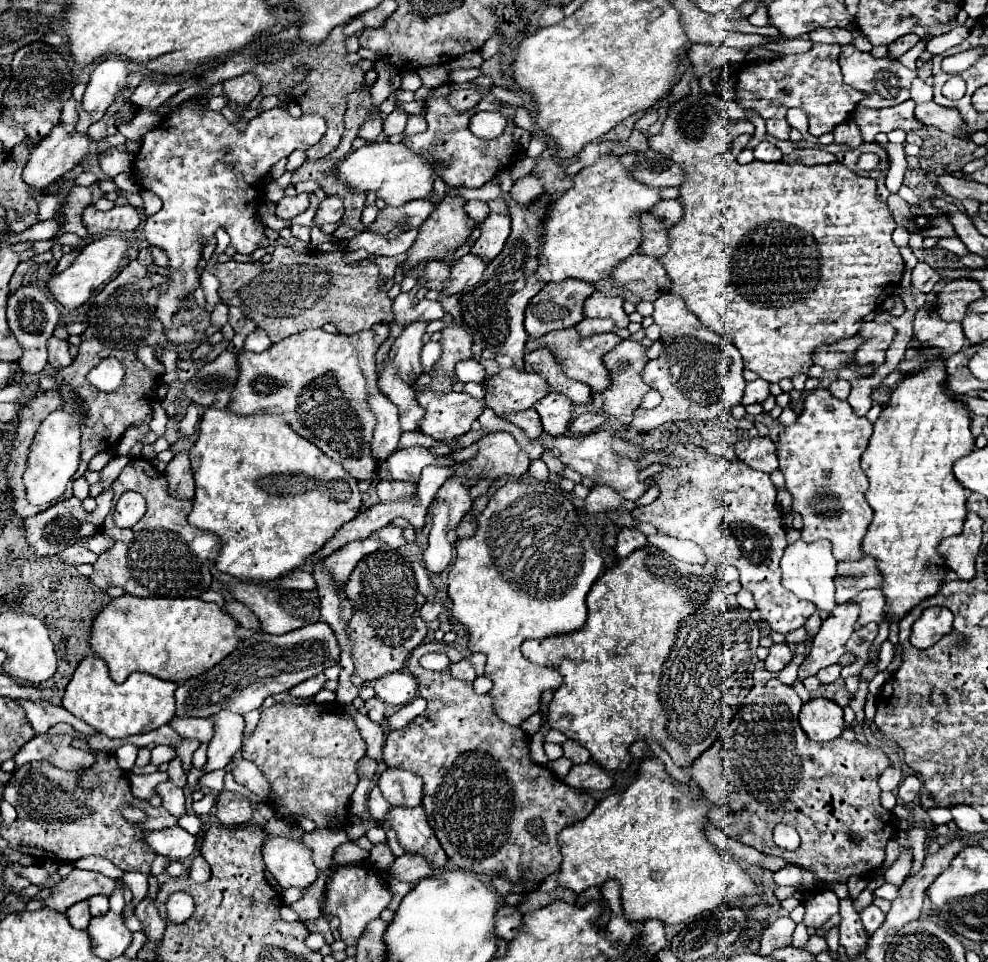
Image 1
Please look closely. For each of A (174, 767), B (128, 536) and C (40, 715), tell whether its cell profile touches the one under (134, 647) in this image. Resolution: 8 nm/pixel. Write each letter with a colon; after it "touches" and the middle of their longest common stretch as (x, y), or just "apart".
A: apart
B: touches (161, 596)
C: apart

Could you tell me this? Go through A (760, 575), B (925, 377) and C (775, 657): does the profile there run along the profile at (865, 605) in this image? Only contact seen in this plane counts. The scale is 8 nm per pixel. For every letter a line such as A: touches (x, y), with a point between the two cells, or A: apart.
A: apart
B: touches (884, 600)
C: apart

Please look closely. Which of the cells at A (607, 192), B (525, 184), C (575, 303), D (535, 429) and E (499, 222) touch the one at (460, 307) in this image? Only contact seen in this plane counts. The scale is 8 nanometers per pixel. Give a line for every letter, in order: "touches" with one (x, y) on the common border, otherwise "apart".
A: touches (541, 244)
B: touches (520, 205)
C: touches (525, 310)
D: apart
E: touches (504, 243)

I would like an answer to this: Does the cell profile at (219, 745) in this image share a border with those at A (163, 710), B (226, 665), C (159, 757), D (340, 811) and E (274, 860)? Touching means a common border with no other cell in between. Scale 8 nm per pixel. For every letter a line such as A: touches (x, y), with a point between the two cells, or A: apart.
A: apart
B: touches (229, 711)
C: apart
D: touches (242, 742)
E: apart

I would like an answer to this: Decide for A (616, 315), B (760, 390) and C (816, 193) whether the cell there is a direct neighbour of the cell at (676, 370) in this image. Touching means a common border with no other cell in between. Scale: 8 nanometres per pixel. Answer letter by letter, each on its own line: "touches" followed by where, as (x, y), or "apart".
A: apart
B: touches (743, 393)
C: touches (709, 329)

